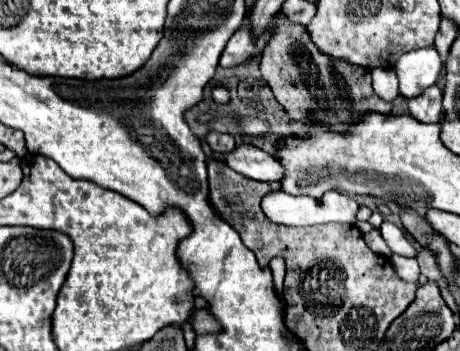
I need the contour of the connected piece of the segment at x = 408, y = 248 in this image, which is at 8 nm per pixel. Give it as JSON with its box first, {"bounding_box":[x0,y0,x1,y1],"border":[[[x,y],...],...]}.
{"bounding_box":[380,221,416,257],"border":[[[384,221],[380,225],[380,233],[382,233],[382,237],[392,253],[402,255],[402,257],[416,257],[416,249],[410,245],[410,241],[406,239],[406,235],[400,227],[396,227],[390,221]]]}

